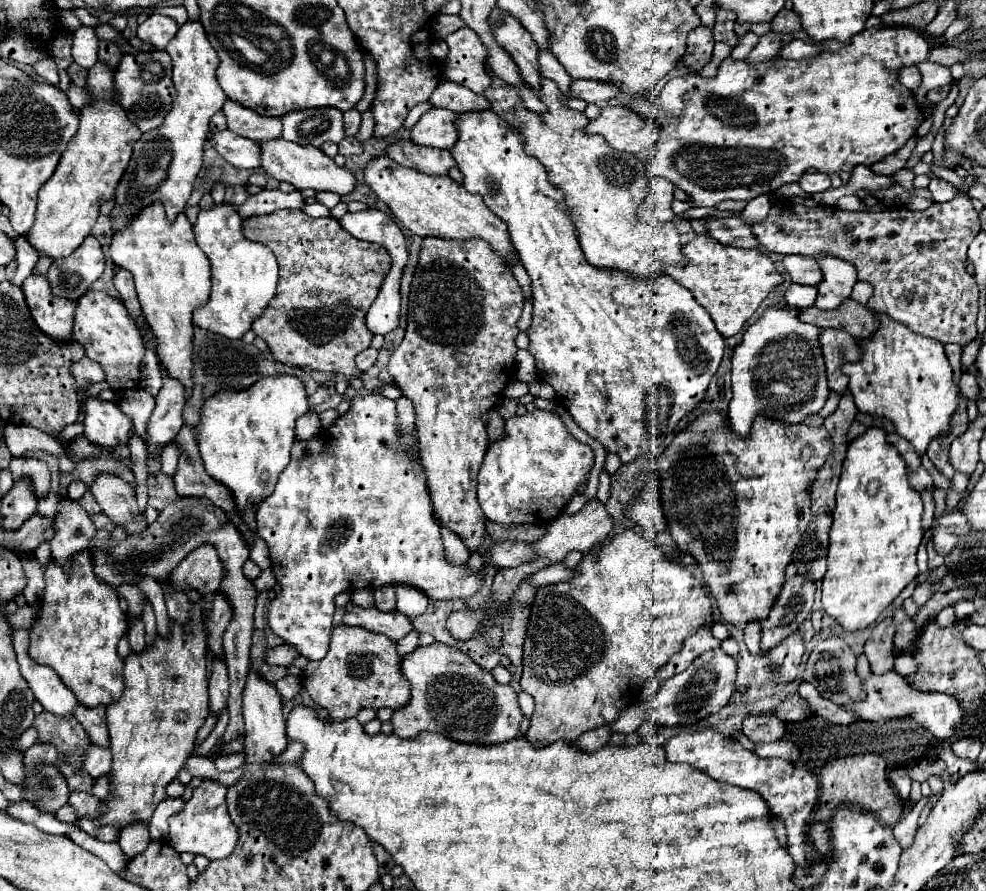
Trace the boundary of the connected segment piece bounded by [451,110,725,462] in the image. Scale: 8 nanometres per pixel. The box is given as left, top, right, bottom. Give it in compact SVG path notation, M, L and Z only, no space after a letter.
M481 110L481 112L465 112L461 114L461 118L457 120L457 128L459 128L459 140L453 148L453 158L459 166L459 170L463 172L463 186L471 192L479 192L483 202L487 204L487 208L501 218L507 224L507 232L511 236L511 242L531 278L531 290L533 290L533 324L527 330L529 336L529 352L535 356L537 360L537 374L539 380L551 384L557 392L557 398L561 400L561 404L567 408L567 412L575 418L575 422L595 440L599 440L607 452L613 452L621 458L621 462L631 462L633 458L647 454L649 452L649 440L669 434L673 432L675 424L687 414L691 412L703 398L709 386L711 376L717 372L717 366L723 358L723 348L725 348L725 338L719 334L719 330L715 328L711 316L707 314L707 310L697 304L697 300L693 298L691 290L685 290L681 284L677 284L673 278L669 278L667 274L657 276L653 282L649 282L647 278L637 278L633 274L627 274L623 270L609 270L609 268L597 268L593 264L589 264L583 256L583 250L579 246L579 240L575 238L575 228L571 226L571 220L567 218L565 210L563 210L563 194L559 194L559 190L555 190L555 186L551 186L547 182L547 170L543 170L543 164L537 162L537 158L529 156L523 150L523 138L519 138L519 134L511 134L511 130L507 130L507 126L503 126L503 122L499 122L499 118L495 118L493 110Z

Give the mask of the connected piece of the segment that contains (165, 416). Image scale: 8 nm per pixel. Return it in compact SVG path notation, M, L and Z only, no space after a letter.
M159 364L163 386L157 394L157 406L153 416L149 418L149 428L145 434L147 444L147 470L149 474L157 474L161 470L159 462L159 446L169 444L179 428L183 426L183 404L185 404L185 386L167 374L167 370Z

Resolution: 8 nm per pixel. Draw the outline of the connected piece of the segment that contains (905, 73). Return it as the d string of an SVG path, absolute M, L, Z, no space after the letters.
M913 66L913 68L903 68L899 80L901 80L909 90L915 90L915 88L921 84L921 72L919 72L919 68L915 68L915 66Z

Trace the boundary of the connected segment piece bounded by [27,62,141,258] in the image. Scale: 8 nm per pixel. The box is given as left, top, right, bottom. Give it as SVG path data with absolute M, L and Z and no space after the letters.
M95 62L95 66L87 70L85 92L91 102L81 108L79 130L69 140L55 174L39 190L35 226L27 236L31 246L51 258L69 256L79 248L91 232L101 204L115 198L115 190L129 164L133 144L141 138L141 130L127 118L123 106L117 104L115 70L109 64Z

